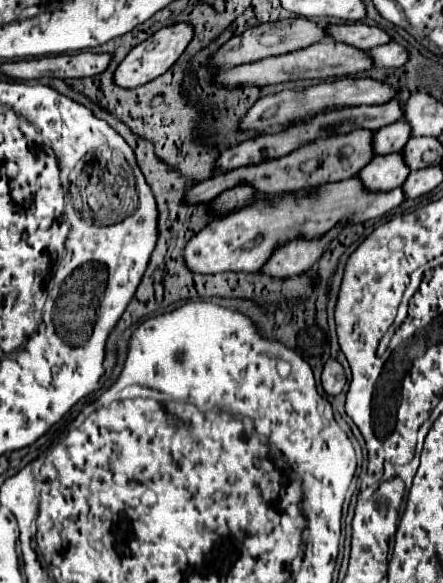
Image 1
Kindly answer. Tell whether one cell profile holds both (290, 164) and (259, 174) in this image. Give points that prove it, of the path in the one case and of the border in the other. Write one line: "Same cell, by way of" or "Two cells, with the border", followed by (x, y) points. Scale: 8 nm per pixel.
Same cell, by way of (273, 167)

